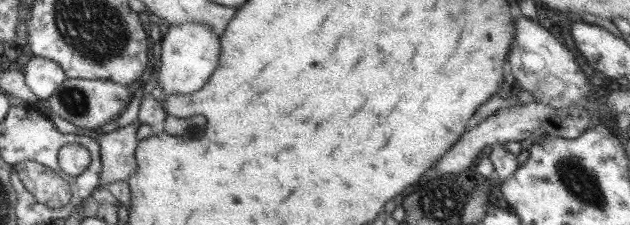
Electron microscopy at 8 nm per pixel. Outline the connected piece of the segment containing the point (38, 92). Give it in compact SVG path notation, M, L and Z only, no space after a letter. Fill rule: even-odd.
M31 57L22 74L33 96L43 102L66 80L57 64L40 57Z

